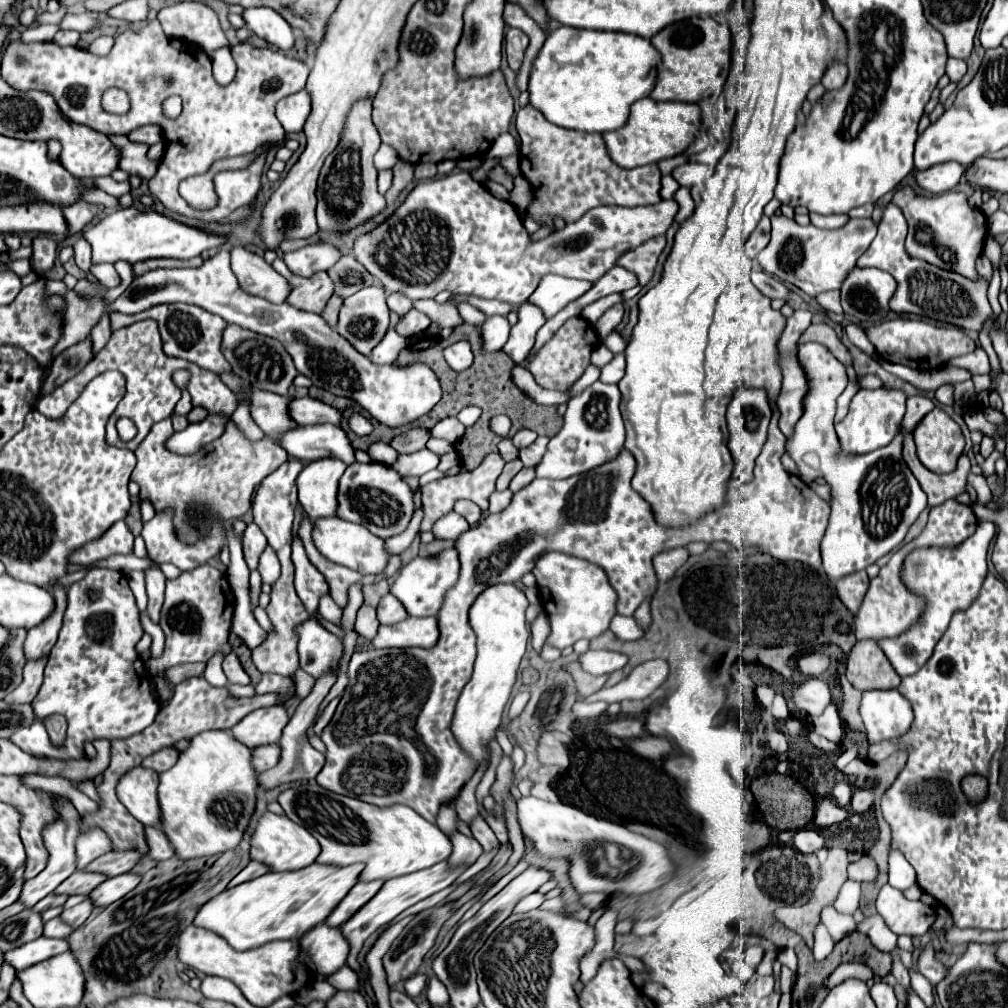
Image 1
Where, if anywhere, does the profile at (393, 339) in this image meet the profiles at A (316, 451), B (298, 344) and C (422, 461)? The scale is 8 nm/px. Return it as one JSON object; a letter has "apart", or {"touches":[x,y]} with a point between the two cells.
{"A":"apart","B":{"touches":[379,364]},"C":"apart"}

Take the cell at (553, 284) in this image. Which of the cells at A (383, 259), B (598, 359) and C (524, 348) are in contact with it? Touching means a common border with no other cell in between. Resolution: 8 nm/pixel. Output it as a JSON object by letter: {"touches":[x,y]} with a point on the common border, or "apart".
{"A":{"touches":[561,276]},"B":"apart","C":{"touches":[539,308]}}

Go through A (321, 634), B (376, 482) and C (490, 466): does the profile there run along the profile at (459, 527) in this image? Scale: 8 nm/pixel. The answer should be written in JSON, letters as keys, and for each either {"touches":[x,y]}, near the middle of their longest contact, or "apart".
{"A":"apart","B":"apart","C":{"touches":[440,518]}}

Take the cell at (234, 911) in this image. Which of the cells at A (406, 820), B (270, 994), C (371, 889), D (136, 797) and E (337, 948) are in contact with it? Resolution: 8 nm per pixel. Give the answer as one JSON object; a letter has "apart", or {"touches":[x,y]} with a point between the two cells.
{"A":{"touches":[345,865]},"B":{"touches":[236,948]},"C":{"touches":[341,900]},"D":"apart","E":{"touches":[311,929]}}

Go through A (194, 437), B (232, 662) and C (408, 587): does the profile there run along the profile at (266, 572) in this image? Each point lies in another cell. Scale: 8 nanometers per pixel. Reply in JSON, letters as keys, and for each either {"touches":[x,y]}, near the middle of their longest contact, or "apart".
{"A":"apart","B":"apart","C":"apart"}

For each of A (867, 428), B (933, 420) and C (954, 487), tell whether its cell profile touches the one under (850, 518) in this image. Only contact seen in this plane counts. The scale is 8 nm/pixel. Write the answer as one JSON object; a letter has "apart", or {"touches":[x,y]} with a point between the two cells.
{"A":{"touches":[876,448]},"B":{"touches":[923,418]},"C":{"touches":[911,470]}}

